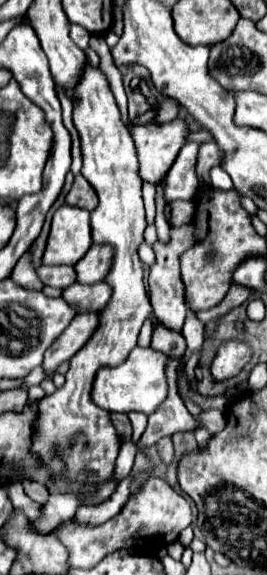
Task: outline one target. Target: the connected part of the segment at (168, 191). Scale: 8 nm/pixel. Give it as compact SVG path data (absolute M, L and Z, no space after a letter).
M197 141L187 143L181 153L177 155L177 161L173 163L173 167L167 173L167 185L165 185L165 197L167 201L175 201L175 199L185 199L191 201L193 195L199 189L199 179L195 175L195 163L197 163L197 153L199 153L199 145Z

